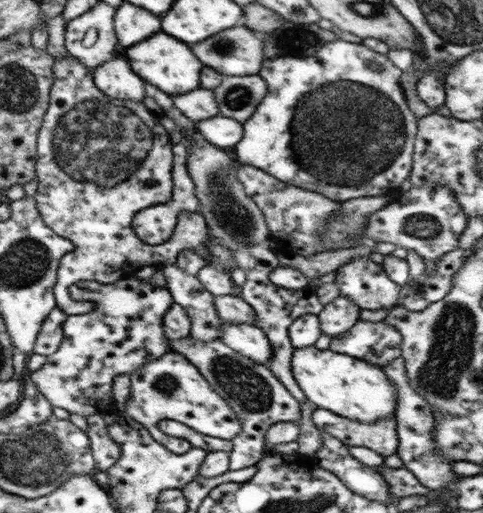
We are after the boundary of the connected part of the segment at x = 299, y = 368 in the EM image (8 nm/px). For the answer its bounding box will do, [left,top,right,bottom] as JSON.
[292,346,397,422]

